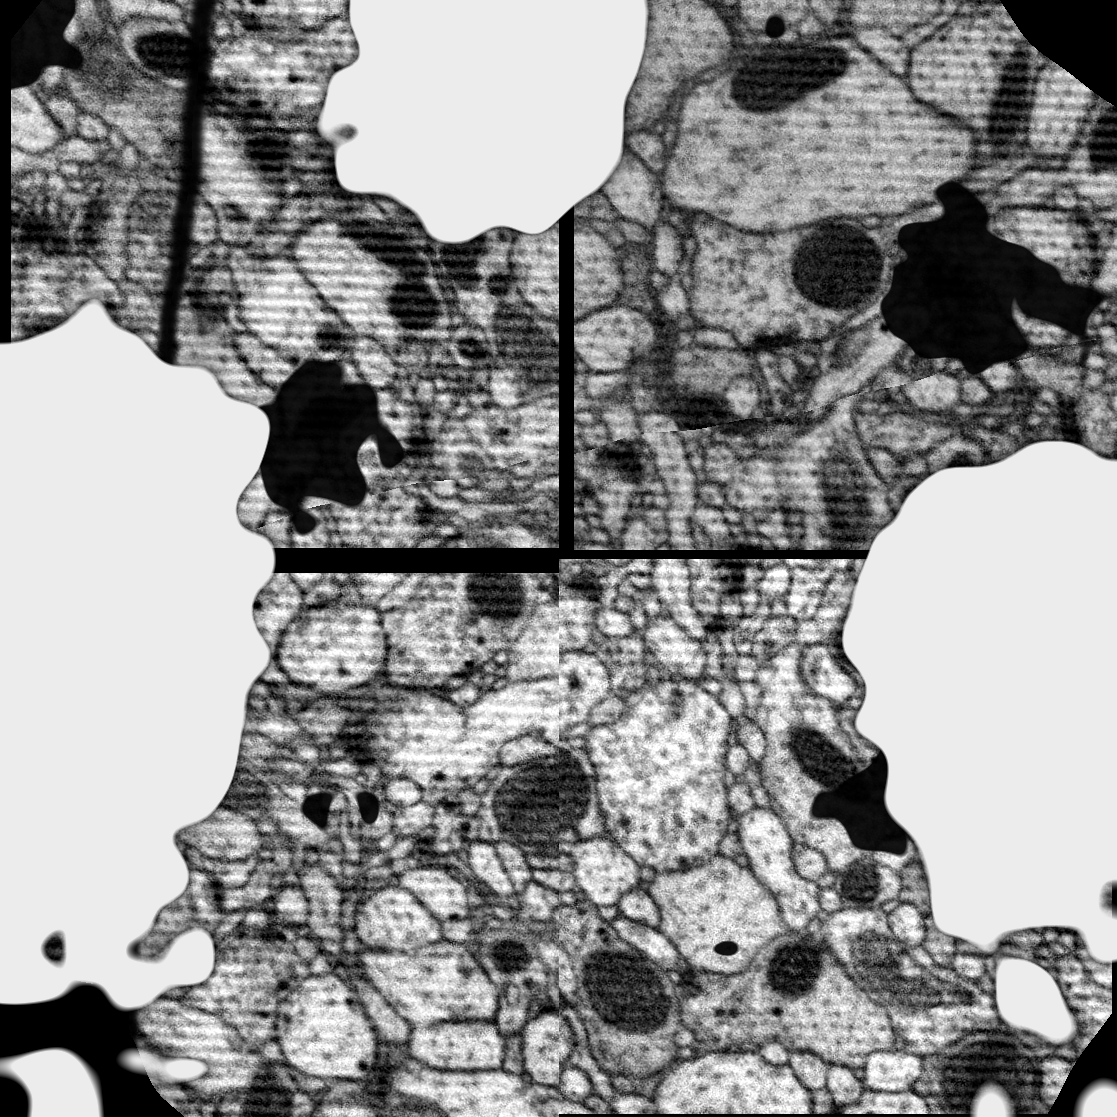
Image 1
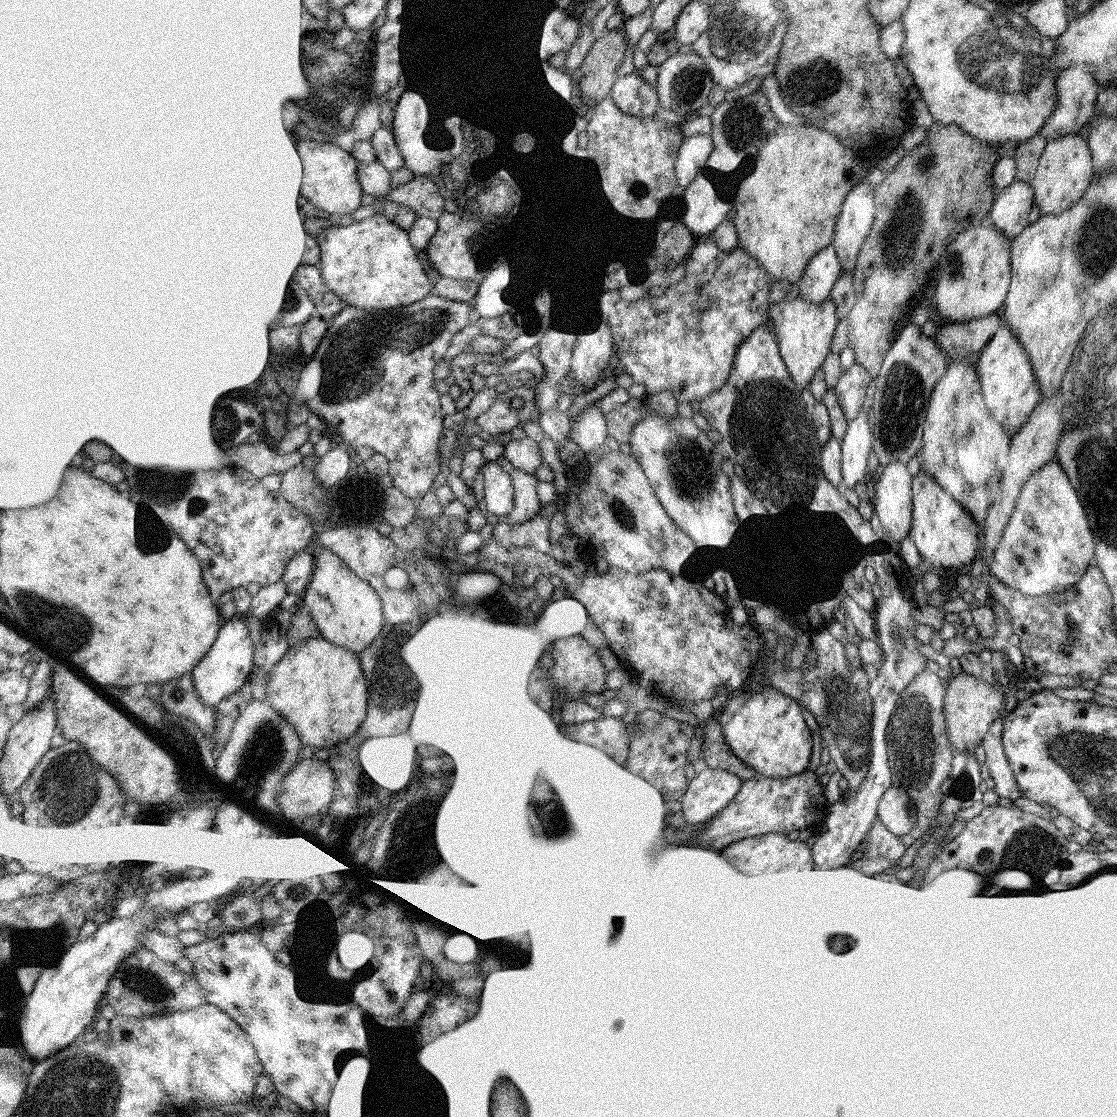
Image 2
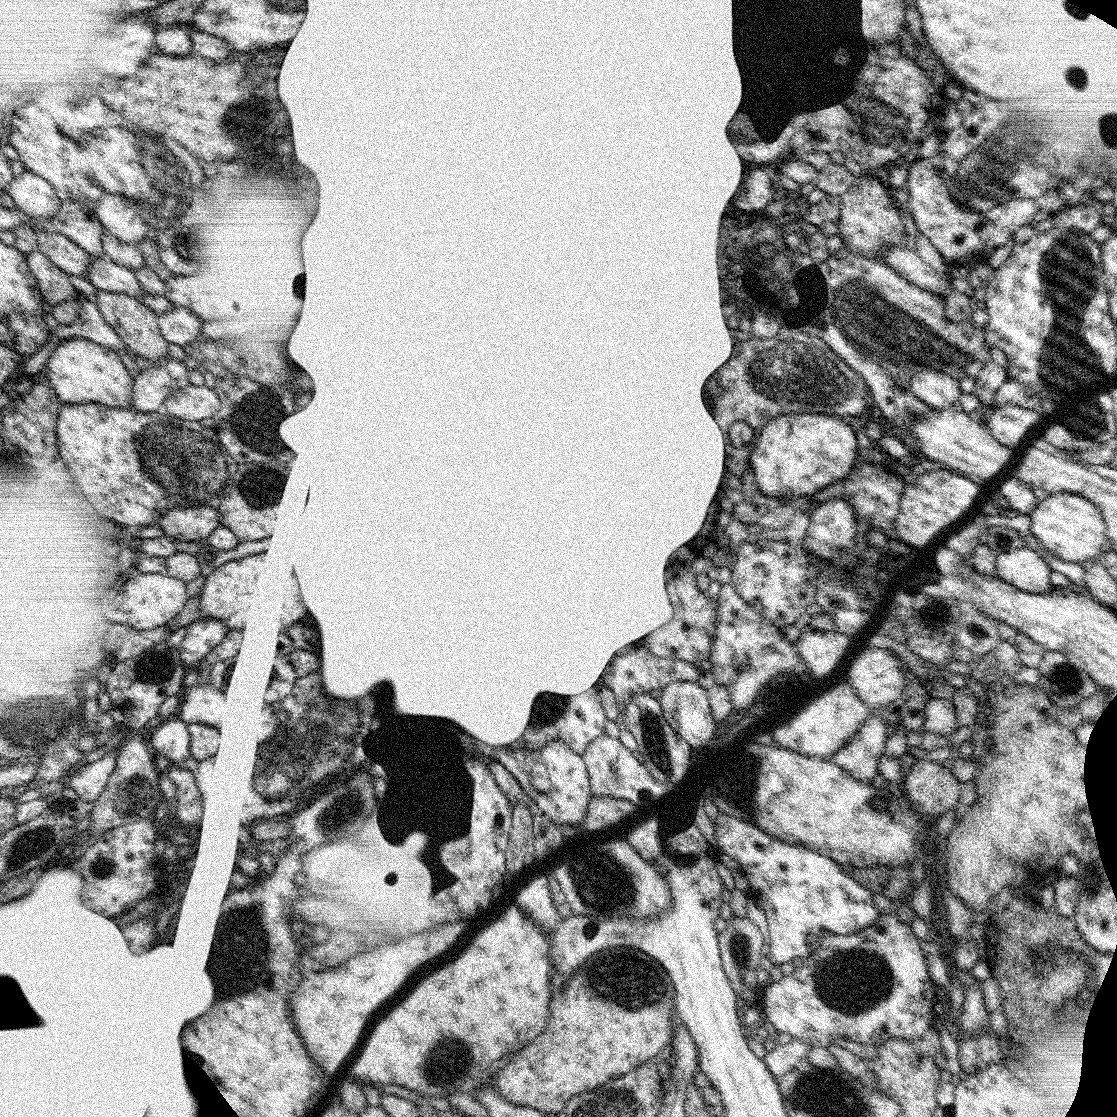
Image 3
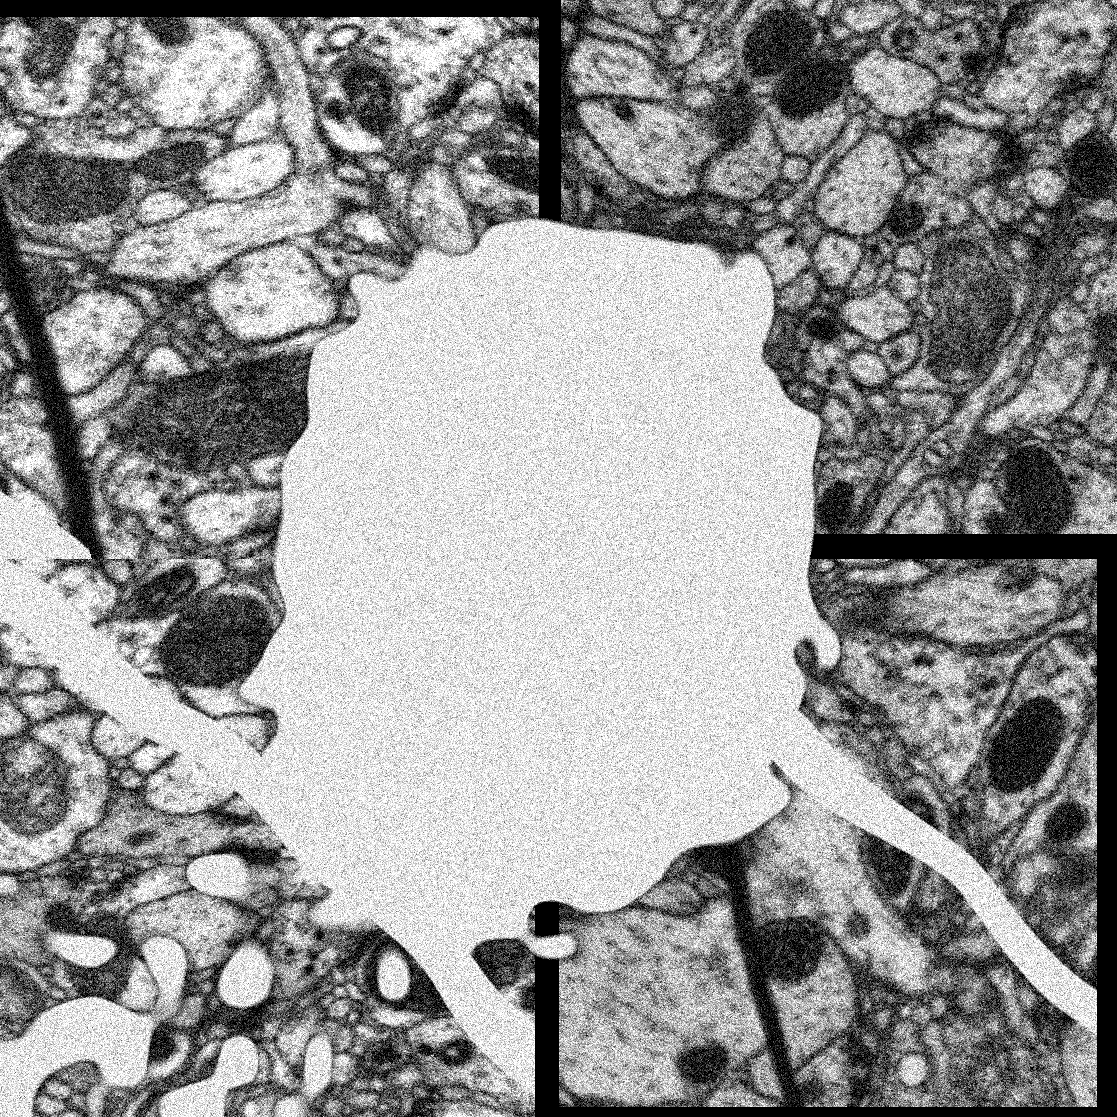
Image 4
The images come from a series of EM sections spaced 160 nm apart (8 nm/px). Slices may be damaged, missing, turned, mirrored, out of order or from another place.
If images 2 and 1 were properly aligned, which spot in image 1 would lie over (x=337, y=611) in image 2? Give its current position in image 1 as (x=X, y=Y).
(x=617, y=334)

